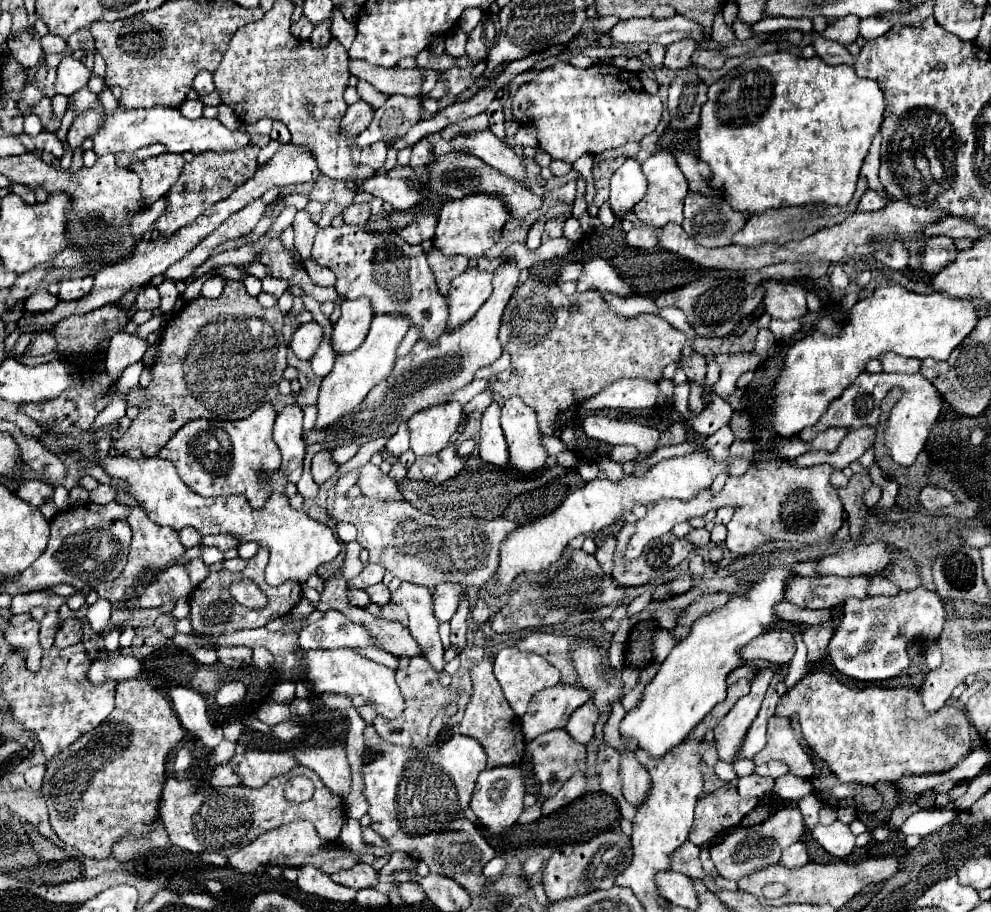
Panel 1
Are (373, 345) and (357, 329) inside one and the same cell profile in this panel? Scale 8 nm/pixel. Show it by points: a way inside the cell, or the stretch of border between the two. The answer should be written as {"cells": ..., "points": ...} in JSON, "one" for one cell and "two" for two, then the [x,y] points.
{"cells":"two","points":[[337,357],[353,352],[364,342],[375,314]]}

